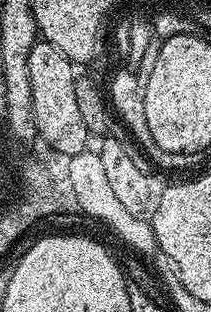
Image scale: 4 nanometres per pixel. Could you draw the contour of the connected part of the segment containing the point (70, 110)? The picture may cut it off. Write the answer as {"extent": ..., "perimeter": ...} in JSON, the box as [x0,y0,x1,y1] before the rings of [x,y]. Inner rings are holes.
{"extent":[28,40,92,158],"perimeter":[[[38,40],[29,53],[28,79],[32,88],[32,116],[41,145],[50,146],[69,158],[84,152],[91,145],[92,135],[84,128],[84,119],[76,104],[75,63],[70,62],[56,44]]]}

